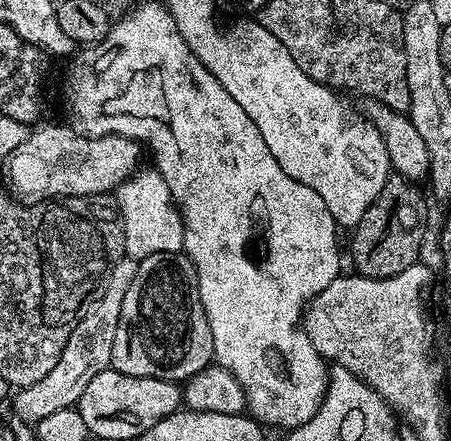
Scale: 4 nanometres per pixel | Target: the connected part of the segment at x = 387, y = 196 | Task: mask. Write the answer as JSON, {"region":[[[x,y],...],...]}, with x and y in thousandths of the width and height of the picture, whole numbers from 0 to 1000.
{"region":[[[863,399],[851,433],[778,524],[783,605],[800,630],[863,630],[925,601],[940,558],[940,449],[922,424],[920,410]]]}

